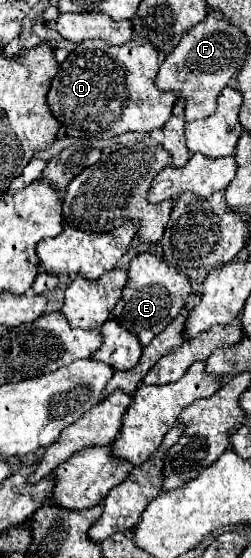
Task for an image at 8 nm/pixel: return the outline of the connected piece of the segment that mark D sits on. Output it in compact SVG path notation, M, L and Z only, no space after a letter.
M99 38L83 40L61 64L47 94L47 102L59 124L65 128L65 134L75 138L87 138L87 140L101 136L113 138L127 130L151 132L163 128L163 124L171 118L173 104L177 102L177 92L161 92L155 86L157 72L159 72L159 52L151 46L147 38L133 38L123 46L113 46Z

